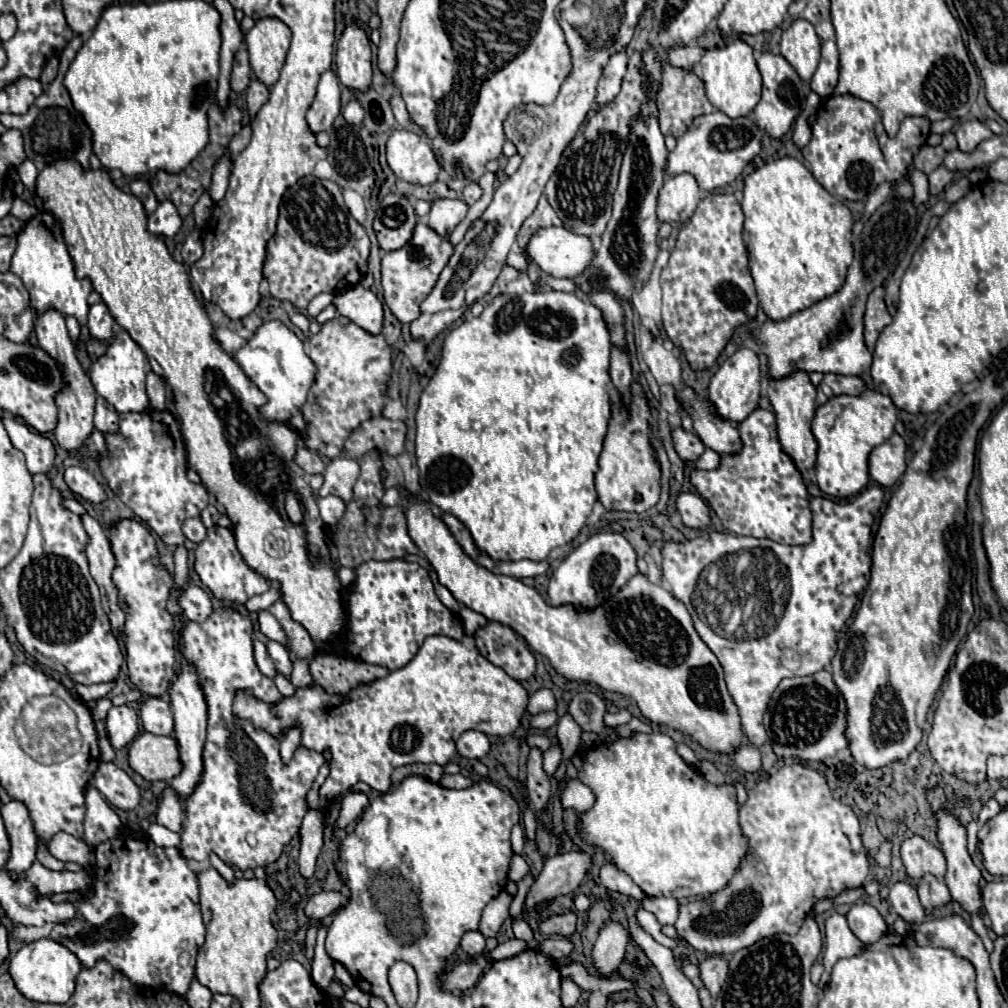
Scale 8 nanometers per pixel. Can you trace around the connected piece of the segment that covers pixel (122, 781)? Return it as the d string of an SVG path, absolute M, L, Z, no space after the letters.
M101 762L99 764L99 768L93 776L93 784L113 808L133 810L139 804L139 798L141 798L139 788L113 762Z

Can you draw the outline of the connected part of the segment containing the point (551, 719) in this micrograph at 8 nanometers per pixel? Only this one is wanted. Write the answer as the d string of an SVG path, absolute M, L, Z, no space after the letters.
M541 712L541 714L531 716L531 720L529 720L529 726L539 728L539 730L551 728L553 724L557 724L557 714L555 712Z

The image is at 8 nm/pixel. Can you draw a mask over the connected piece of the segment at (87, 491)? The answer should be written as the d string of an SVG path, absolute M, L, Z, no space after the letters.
M71 466L71 468L67 468L67 470L65 470L65 482L67 482L67 486L69 486L75 494L79 494L81 498L85 498L85 500L89 500L89 502L93 502L93 504L105 500L105 490L103 490L103 486L97 482L97 478L95 478L89 470L85 470L85 468L81 468L81 466Z

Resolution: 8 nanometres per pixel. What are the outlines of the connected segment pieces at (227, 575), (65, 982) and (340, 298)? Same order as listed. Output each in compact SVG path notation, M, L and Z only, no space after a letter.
M221 526L207 528L205 540L199 542L195 548L195 572L201 578L203 586L207 586L217 600L231 602L235 606L241 606L251 596L269 590L269 580L265 580L253 568L249 568L243 556L239 554L231 528L221 528Z
M49 938L23 944L21 950L9 960L9 974L15 980L17 990L33 1002L53 1002L53 1004L67 1002L75 990L75 976L79 974L79 970L81 970L79 958L65 946Z
M361 284L333 296L333 306L341 316L353 320L371 334L379 334L383 328L383 306L379 298Z

